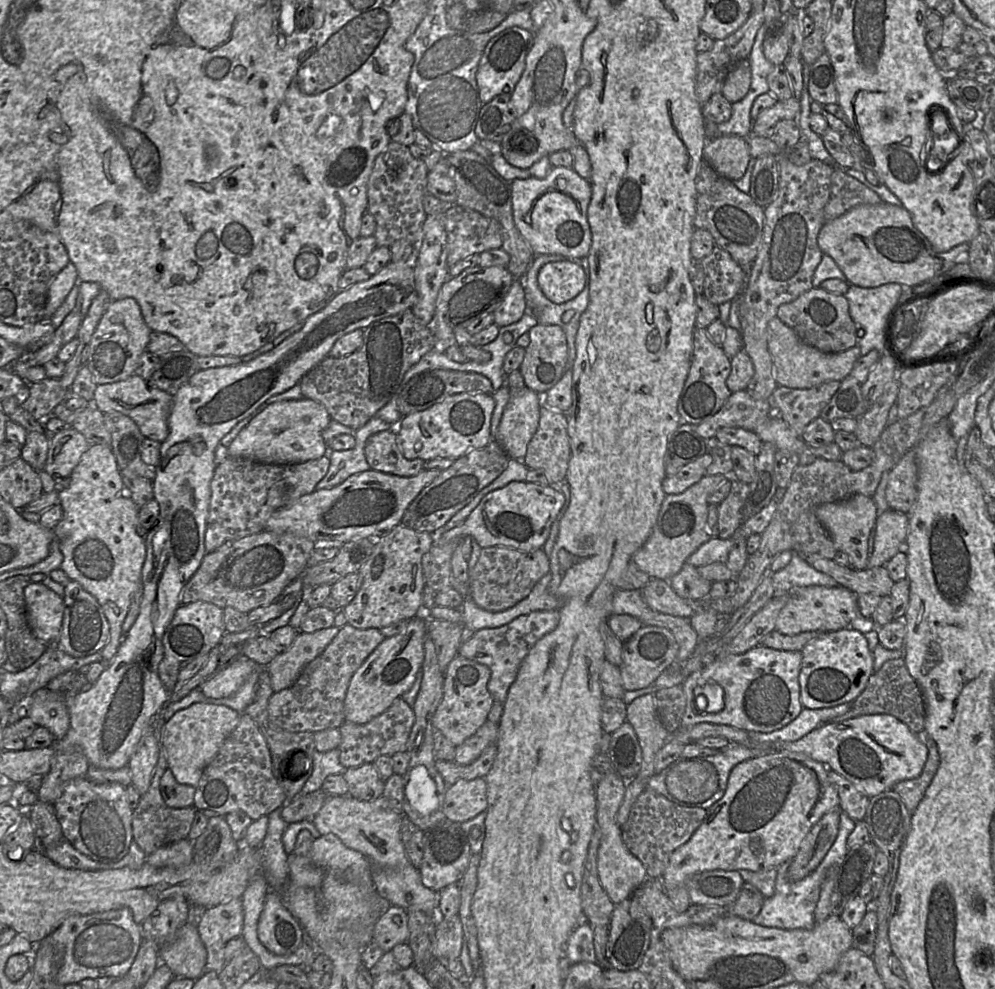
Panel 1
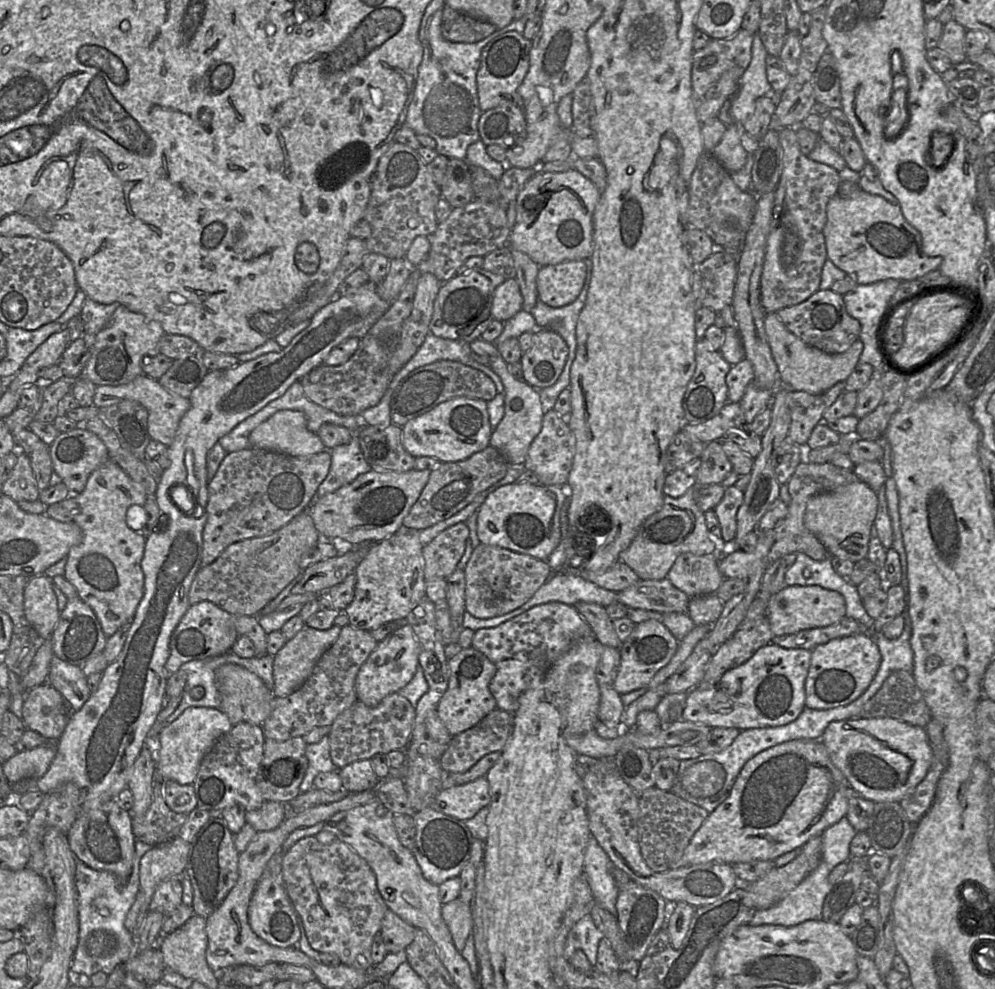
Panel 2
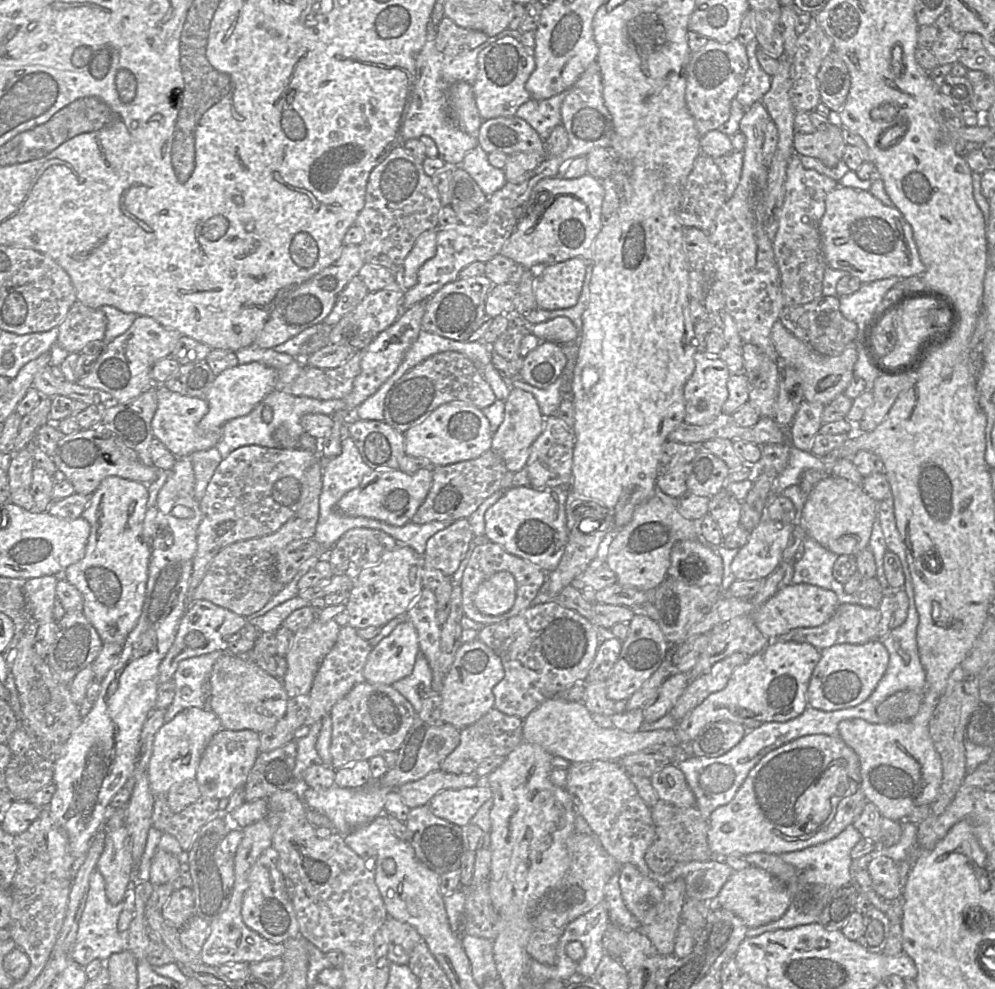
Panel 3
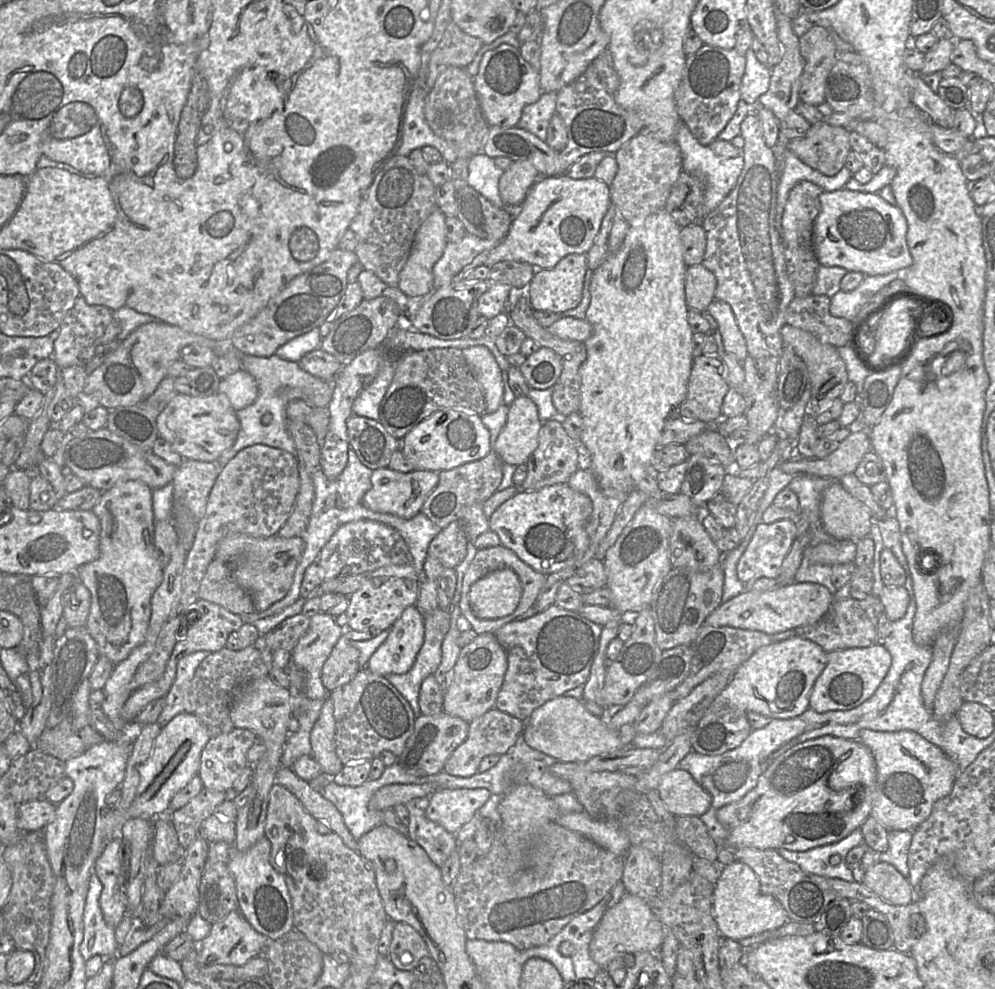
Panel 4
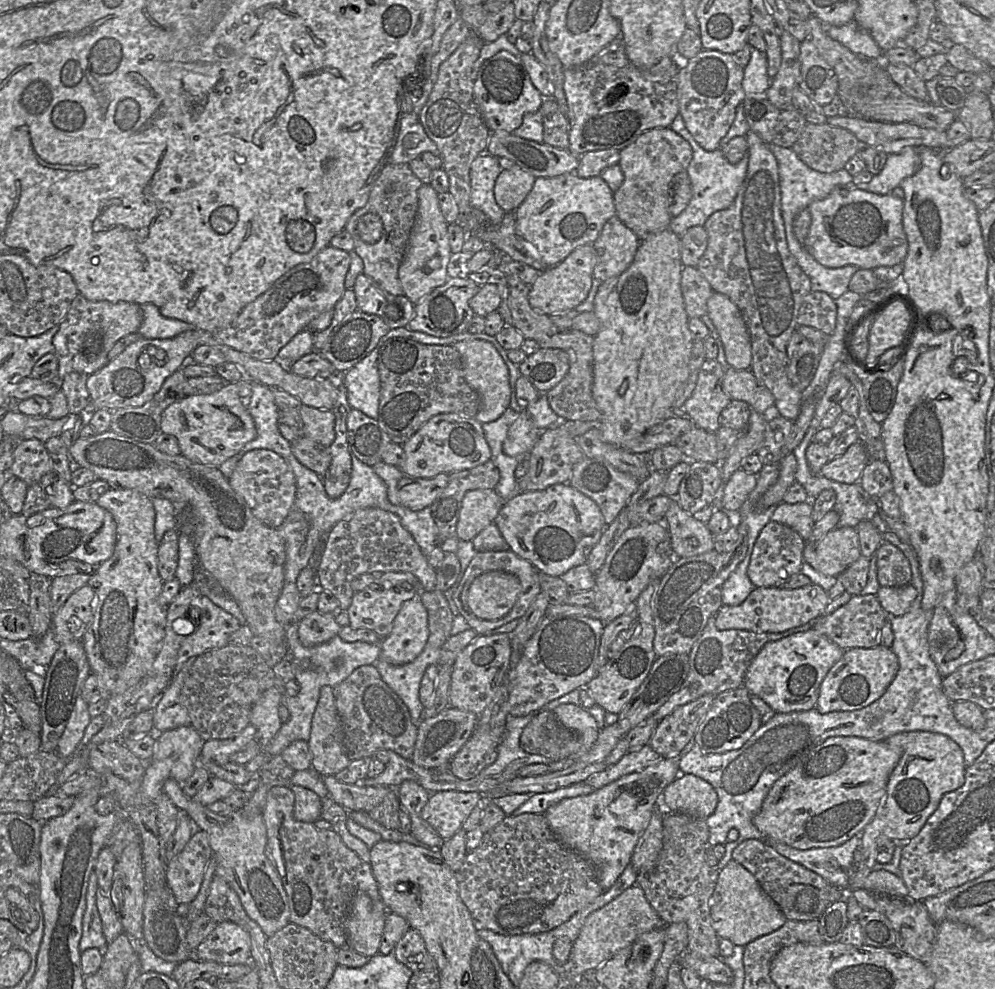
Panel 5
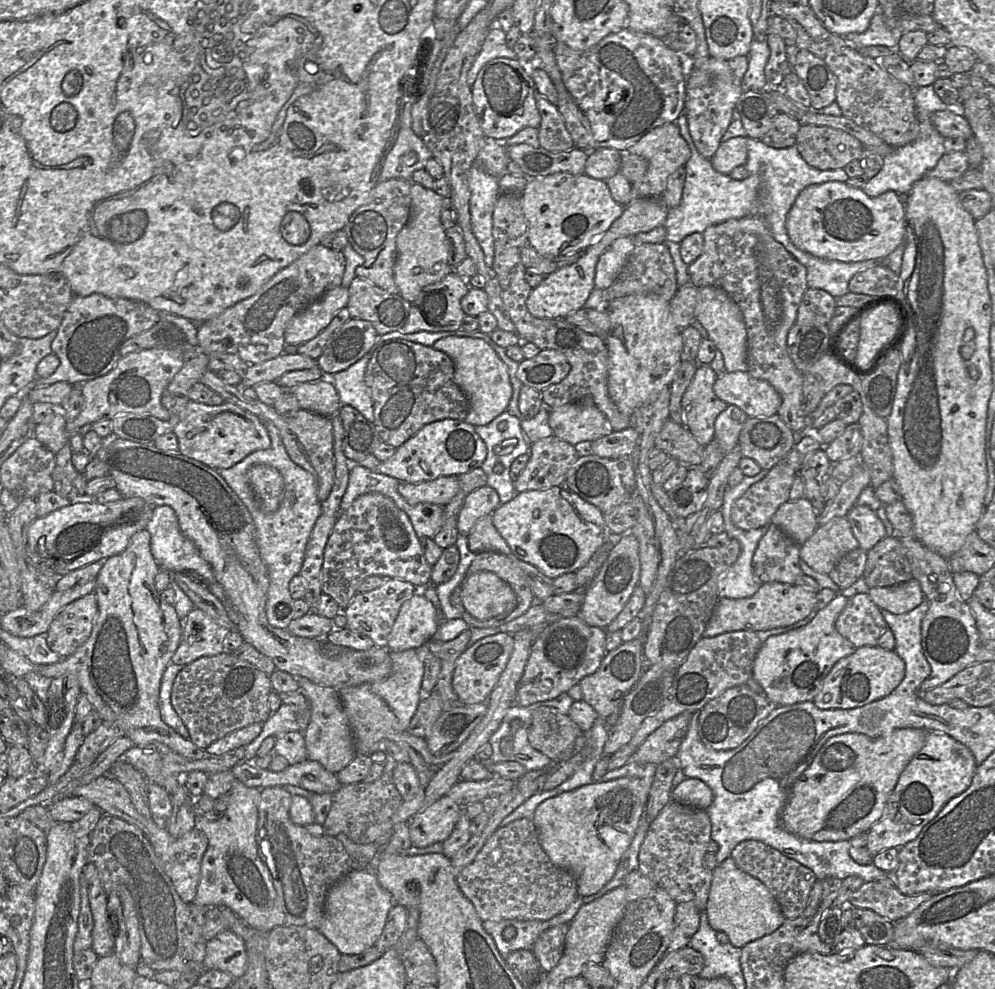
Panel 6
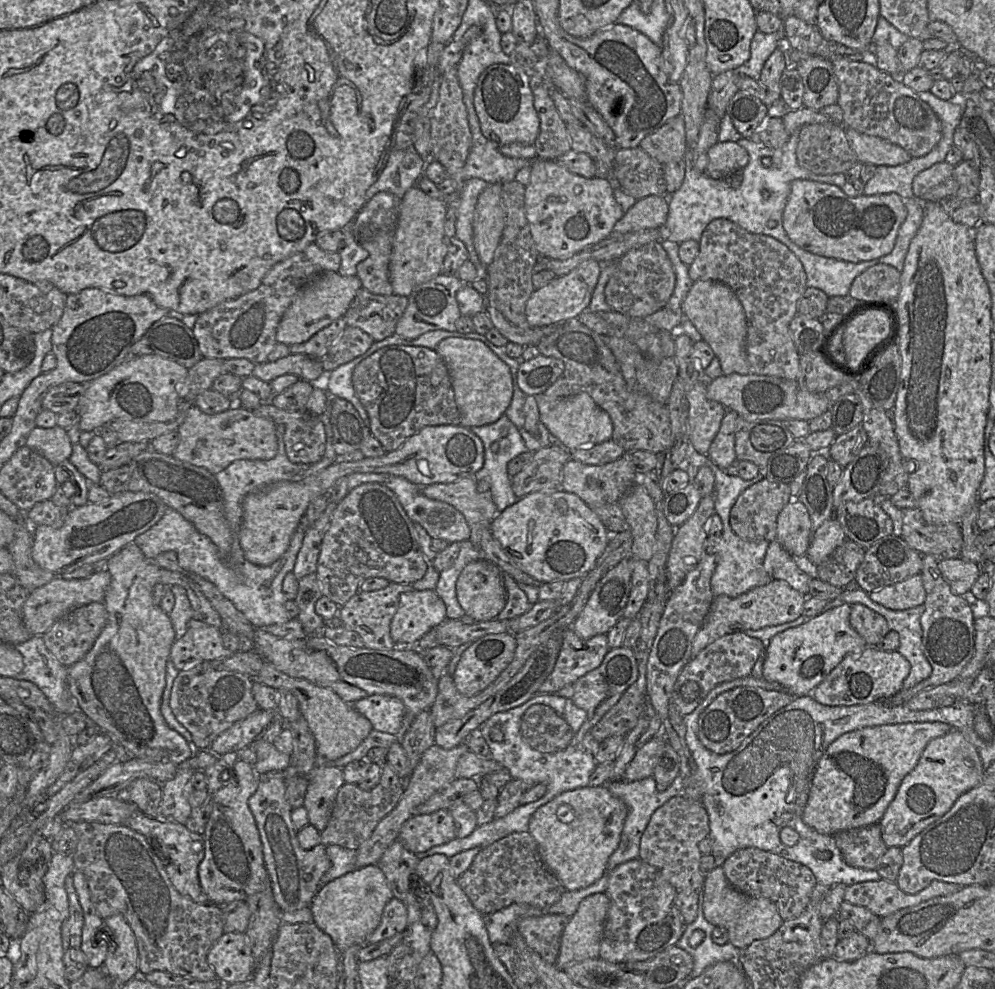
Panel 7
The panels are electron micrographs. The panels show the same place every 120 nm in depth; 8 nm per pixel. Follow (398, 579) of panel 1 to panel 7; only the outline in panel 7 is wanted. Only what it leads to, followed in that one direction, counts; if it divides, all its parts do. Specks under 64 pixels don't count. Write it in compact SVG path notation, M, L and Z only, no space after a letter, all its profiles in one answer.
M390 582L388 586L380 590L358 591L357 594L339 608L338 614L347 629L353 630L360 635L364 647L392 649L396 647L396 644L390 633L391 621L398 609L400 595L412 589L411 584Z

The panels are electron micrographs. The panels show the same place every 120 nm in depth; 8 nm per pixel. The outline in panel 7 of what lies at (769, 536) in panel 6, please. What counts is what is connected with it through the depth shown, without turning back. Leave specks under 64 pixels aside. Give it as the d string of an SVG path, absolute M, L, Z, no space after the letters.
M776 539L769 543L763 565L771 579L784 580L801 594L810 596L812 577L797 566L794 557Z

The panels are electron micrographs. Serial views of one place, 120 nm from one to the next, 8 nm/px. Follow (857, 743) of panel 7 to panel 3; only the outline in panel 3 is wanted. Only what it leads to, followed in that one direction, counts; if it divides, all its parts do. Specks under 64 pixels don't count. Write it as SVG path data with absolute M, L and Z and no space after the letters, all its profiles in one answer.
M811 734L766 754L749 772L734 798L710 815L708 844L715 857L754 852L782 854L826 842L861 814L867 799L862 789L860 760L839 736Z

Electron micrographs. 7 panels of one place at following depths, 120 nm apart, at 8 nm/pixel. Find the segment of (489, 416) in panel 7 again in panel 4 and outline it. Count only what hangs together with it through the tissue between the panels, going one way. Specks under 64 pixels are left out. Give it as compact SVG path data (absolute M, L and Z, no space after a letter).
M482 345L465 348L462 353L482 388L485 413L495 412L503 404L504 390L501 369L493 354Z

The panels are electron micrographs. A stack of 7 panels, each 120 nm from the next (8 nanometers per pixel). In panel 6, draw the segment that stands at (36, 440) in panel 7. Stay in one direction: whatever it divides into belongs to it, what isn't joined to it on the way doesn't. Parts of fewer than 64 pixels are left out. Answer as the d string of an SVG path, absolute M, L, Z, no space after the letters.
M58 406L52 415L36 425L34 436L52 453L57 454L69 443L70 434L66 431L66 423L62 406Z

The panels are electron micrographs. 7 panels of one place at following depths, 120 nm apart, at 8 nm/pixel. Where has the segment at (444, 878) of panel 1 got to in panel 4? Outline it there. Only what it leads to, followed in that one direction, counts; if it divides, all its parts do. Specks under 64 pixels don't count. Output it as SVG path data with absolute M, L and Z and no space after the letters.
M419 797L405 804L409 812L407 836L424 849L435 865L441 867L459 843L454 834L426 817L428 803L429 797Z

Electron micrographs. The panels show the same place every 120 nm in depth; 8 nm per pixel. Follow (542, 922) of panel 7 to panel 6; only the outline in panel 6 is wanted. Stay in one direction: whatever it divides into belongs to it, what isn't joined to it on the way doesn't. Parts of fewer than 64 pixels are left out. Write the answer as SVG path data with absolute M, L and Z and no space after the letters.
M560 924L543 931L532 952L544 973L551 971L560 961L565 948L569 924Z

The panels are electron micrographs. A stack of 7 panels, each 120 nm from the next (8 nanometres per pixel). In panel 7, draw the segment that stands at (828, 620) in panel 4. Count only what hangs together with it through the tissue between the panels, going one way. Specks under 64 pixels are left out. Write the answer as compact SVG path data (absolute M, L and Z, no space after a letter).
M863 604L850 605L850 625L865 640L867 646L876 646L890 631L887 620Z

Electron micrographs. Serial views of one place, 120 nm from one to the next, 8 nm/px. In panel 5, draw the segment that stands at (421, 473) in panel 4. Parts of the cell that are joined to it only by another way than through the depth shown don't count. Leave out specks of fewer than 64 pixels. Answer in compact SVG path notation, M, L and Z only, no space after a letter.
M383 461L372 466L372 469L385 482L388 500L413 511L430 507L449 482L449 474L415 478Z

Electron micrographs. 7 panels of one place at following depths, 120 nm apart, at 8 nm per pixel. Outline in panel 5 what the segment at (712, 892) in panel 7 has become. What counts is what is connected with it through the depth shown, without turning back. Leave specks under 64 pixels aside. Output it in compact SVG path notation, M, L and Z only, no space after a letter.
M732 859L719 869L716 886L710 898L710 915L718 937L741 946L779 929L787 920L780 907L765 893L753 874Z

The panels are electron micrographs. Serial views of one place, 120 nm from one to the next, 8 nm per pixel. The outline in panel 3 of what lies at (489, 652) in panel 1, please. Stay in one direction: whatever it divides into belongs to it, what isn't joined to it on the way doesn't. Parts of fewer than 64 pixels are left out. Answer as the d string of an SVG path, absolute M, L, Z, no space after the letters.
M556 600L532 604L515 617L484 626L478 631L478 639L501 659L505 671L504 678L492 690L495 697L494 708L522 720L546 700L562 695L577 683L585 683L601 643L595 625L575 610L561 606Z

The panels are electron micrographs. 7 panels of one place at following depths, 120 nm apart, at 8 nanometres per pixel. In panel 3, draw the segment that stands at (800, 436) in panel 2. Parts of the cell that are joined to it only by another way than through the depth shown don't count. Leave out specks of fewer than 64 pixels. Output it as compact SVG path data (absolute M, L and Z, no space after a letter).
M803 400L788 427L788 441L803 451L811 451L815 436L819 433L825 405Z

